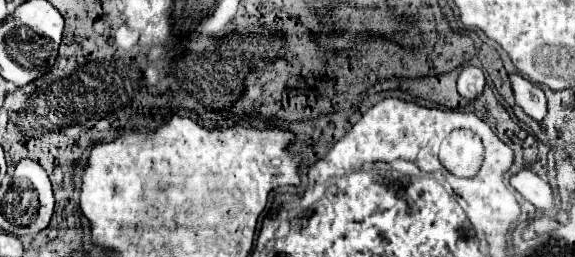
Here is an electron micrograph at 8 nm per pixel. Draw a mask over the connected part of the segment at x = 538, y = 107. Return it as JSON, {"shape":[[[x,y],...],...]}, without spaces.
{"shape":[[[510,74],[510,80],[512,80],[512,90],[514,90],[516,104],[522,106],[524,112],[528,116],[532,116],[534,120],[542,120],[548,112],[544,92],[534,82],[526,80],[520,74]]]}

